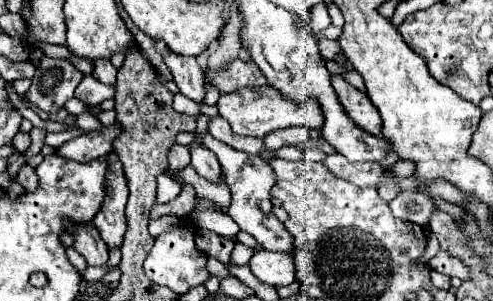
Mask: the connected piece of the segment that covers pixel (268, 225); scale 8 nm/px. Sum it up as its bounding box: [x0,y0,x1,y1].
[202,135,294,255]

